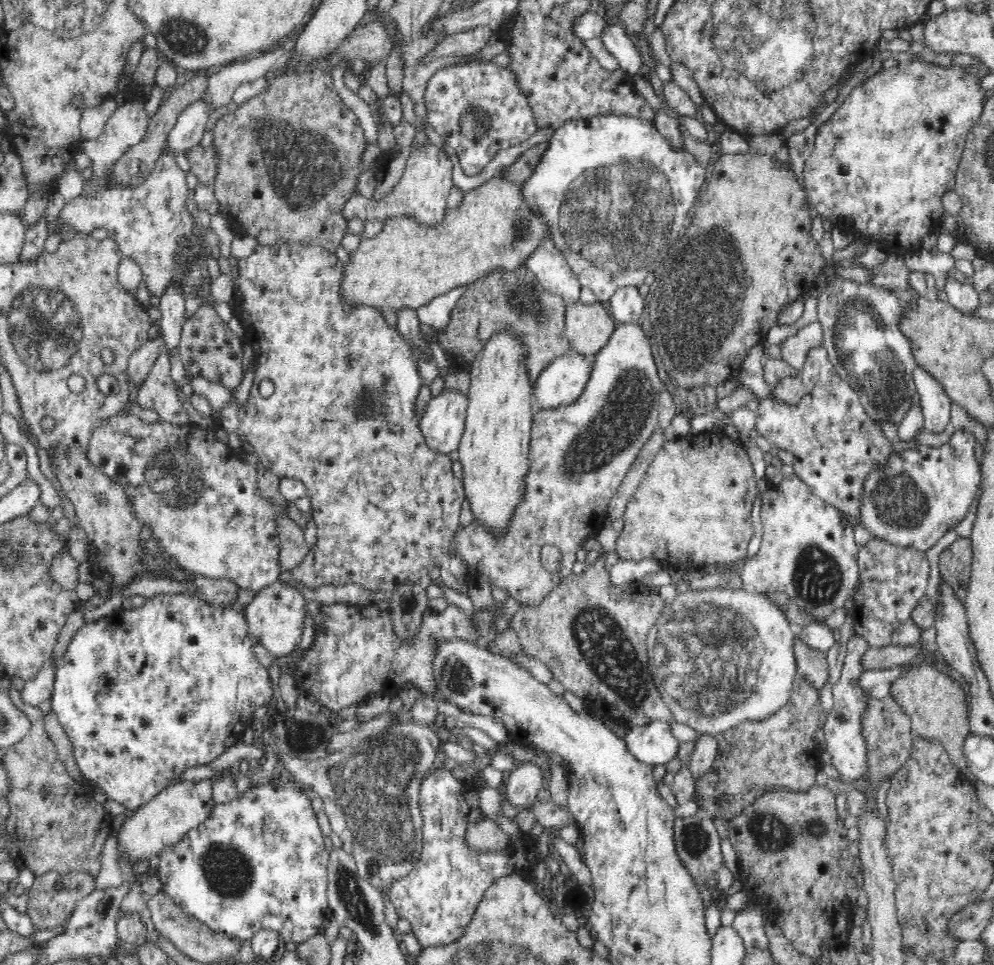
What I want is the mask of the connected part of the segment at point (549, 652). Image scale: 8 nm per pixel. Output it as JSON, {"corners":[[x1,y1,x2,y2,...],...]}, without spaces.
{"corners":[[597,560,594,566,586,568,581,574,574,575,571,573,567,577,560,579,560,582,547,594,546,602,541,606,530,606,530,608,520,608,517,610,509,626,515,630,517,634,517,640,521,648,530,654,532,657,536,657,538,660,542,661,549,668,552,674,554,674,554,680,562,682,565,690,570,690,580,696,584,700,584,708,586,710,601,719,608,717,624,726,642,726,647,725,652,721,672,721,670,709,662,700,660,692,657,690,656,685,654,684,654,679,649,667,649,660,647,654,647,641,650,639,650,634,654,629,655,622,659,619,660,614,663,613,665,609,664,600,662,596,656,594,650,594,648,590,646,592,638,592,638,590,626,590,626,588,618,588,616,585,610,584,610,578,608,578,608,572,604,570,602,566,602,560]]}

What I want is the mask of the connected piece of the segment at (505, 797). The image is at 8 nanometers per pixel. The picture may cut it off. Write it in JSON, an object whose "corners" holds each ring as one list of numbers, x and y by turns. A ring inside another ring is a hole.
{"corners":[[526,764,510,772,507,779,506,790,501,792,503,802,507,802,518,811,533,806,536,795,543,788,541,770,533,764]]}

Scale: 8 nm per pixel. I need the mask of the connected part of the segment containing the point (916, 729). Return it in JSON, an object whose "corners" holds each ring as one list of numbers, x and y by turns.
{"corners":[[910,663,908,668,900,670,900,674,890,686,890,693,900,709,910,717,912,733,918,737,939,741,953,766,966,770,963,743,971,728,966,693,960,683,951,679,947,671,939,672,932,664]]}

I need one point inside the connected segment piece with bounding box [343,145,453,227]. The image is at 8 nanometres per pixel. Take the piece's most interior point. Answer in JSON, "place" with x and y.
{"place":[422,192]}

